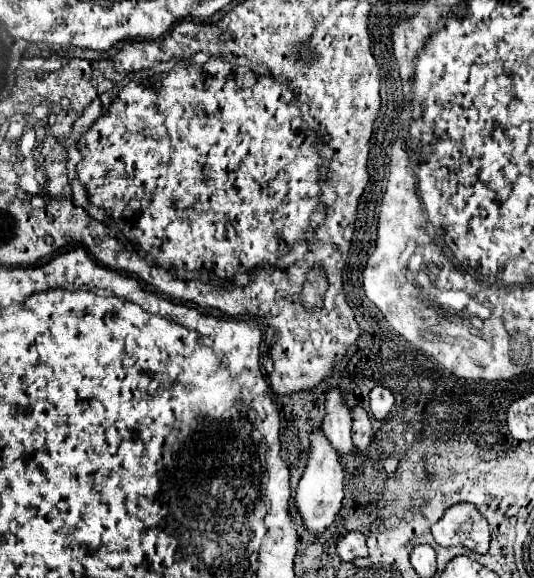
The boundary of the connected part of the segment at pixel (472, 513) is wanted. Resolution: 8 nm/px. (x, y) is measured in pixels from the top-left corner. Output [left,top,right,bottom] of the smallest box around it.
[433,503,489,553]

